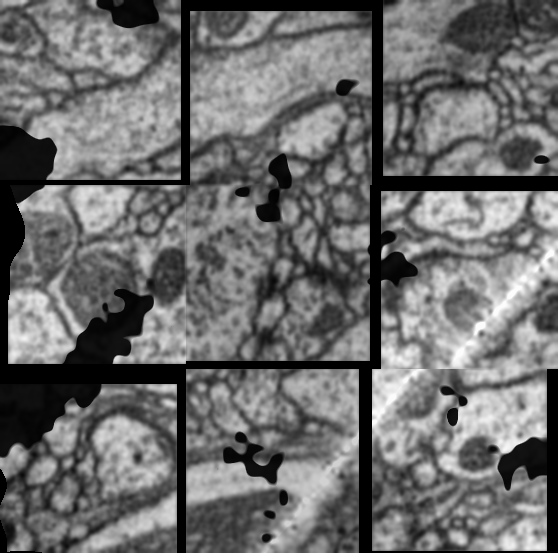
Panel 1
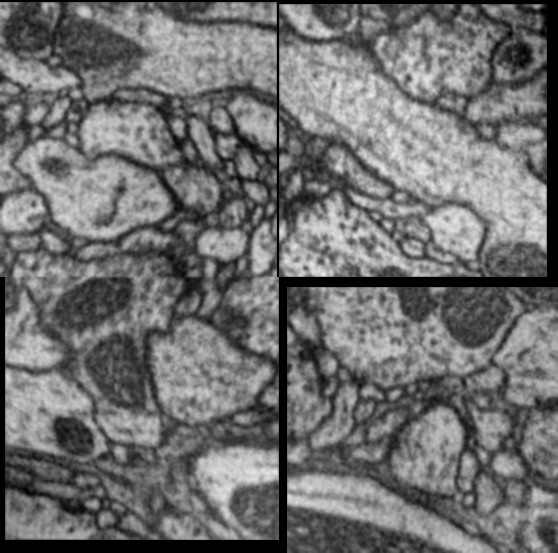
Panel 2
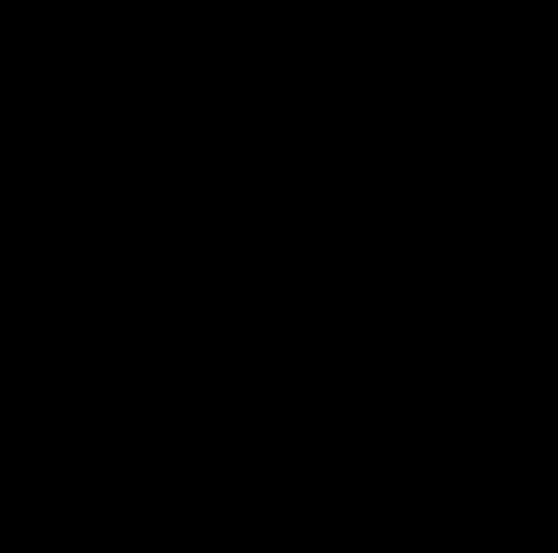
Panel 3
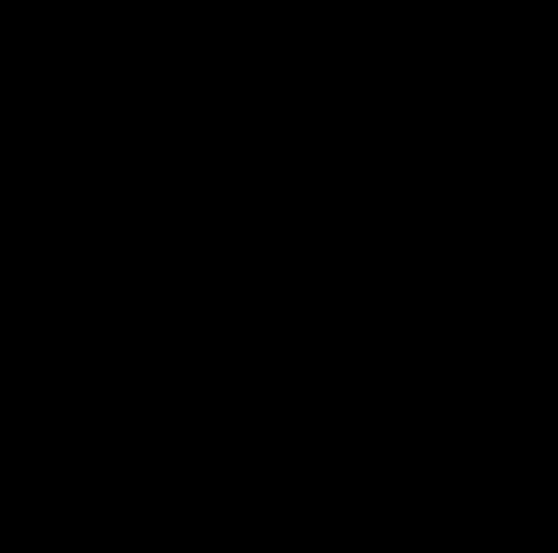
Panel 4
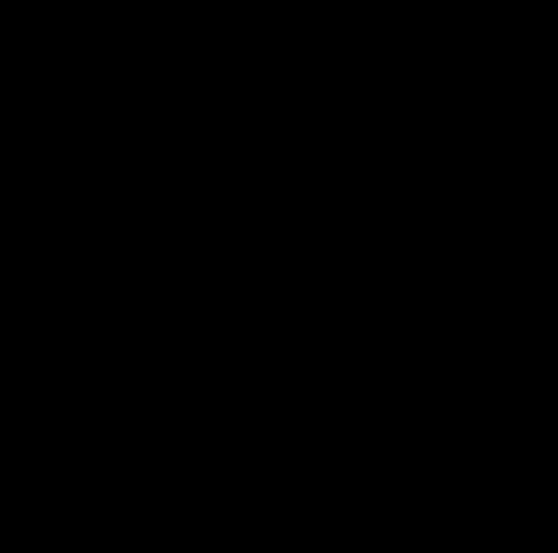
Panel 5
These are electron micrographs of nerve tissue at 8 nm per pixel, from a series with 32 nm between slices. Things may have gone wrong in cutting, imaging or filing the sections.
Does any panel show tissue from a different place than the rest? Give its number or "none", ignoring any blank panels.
none

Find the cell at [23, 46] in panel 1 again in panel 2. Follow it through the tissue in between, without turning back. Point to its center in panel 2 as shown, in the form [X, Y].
[508, 63]

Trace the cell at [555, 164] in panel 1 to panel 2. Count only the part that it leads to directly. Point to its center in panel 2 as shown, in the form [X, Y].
[1, 173]

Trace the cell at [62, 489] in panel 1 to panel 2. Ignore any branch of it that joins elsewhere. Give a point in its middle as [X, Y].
[489, 497]

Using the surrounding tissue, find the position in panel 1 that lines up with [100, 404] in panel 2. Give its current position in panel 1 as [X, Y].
[442, 418]

